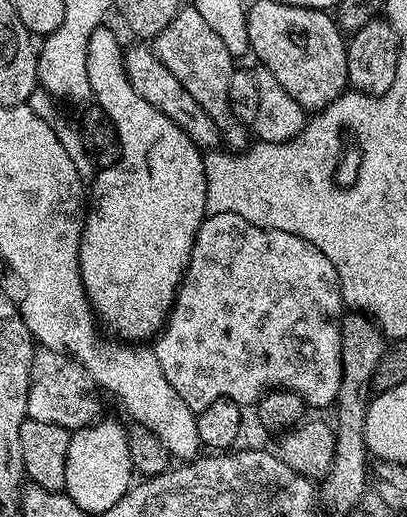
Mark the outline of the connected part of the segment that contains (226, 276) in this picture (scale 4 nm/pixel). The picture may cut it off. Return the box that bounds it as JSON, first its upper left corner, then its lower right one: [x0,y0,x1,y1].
[151,213,342,411]

